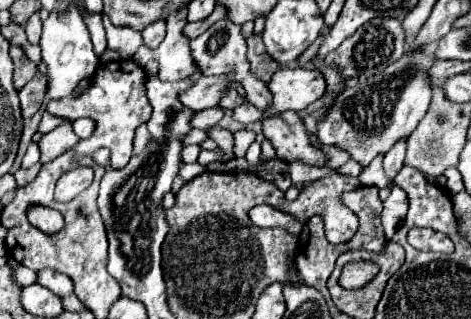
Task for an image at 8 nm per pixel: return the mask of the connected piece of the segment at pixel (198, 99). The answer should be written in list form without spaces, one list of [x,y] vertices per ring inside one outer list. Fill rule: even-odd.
[[[201,76],[193,86],[179,92],[179,102],[193,112],[219,106],[223,88],[229,84],[229,76]]]

